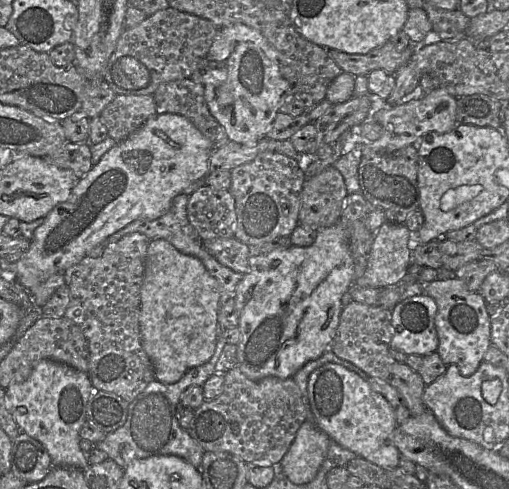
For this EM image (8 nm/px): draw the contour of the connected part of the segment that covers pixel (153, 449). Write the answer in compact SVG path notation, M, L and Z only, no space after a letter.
M219 326L216 348L213 356L204 364L190 368L181 379L173 384L164 384L158 380L150 382L137 397L128 404L125 423L113 432L106 434L104 440L93 443L94 447L104 451L122 469L132 461L152 456L174 455L192 464L200 472L205 450L179 424L177 406L186 388L191 385L203 386L214 374L215 365L225 346L223 334L226 328Z

